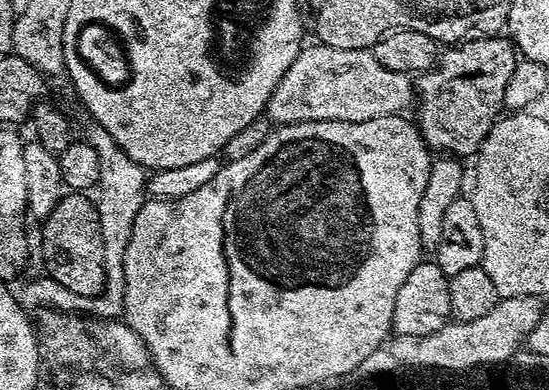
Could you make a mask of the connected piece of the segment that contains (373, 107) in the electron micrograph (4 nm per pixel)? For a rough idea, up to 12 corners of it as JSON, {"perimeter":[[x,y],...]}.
{"perimeter":[[306,46],[274,124],[371,121],[414,106],[372,50]]}

